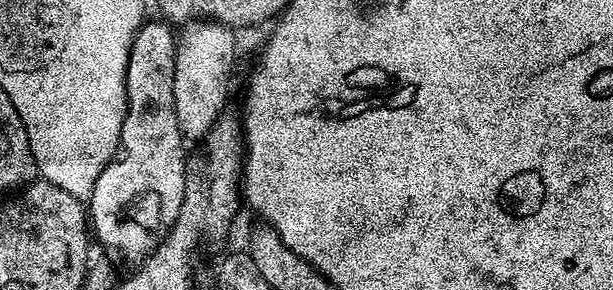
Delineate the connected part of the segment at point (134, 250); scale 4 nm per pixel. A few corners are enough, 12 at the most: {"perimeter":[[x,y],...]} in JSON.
{"perimeter":[[143,23],[120,151],[88,201],[96,240],[165,240],[188,171],[176,32]]}

